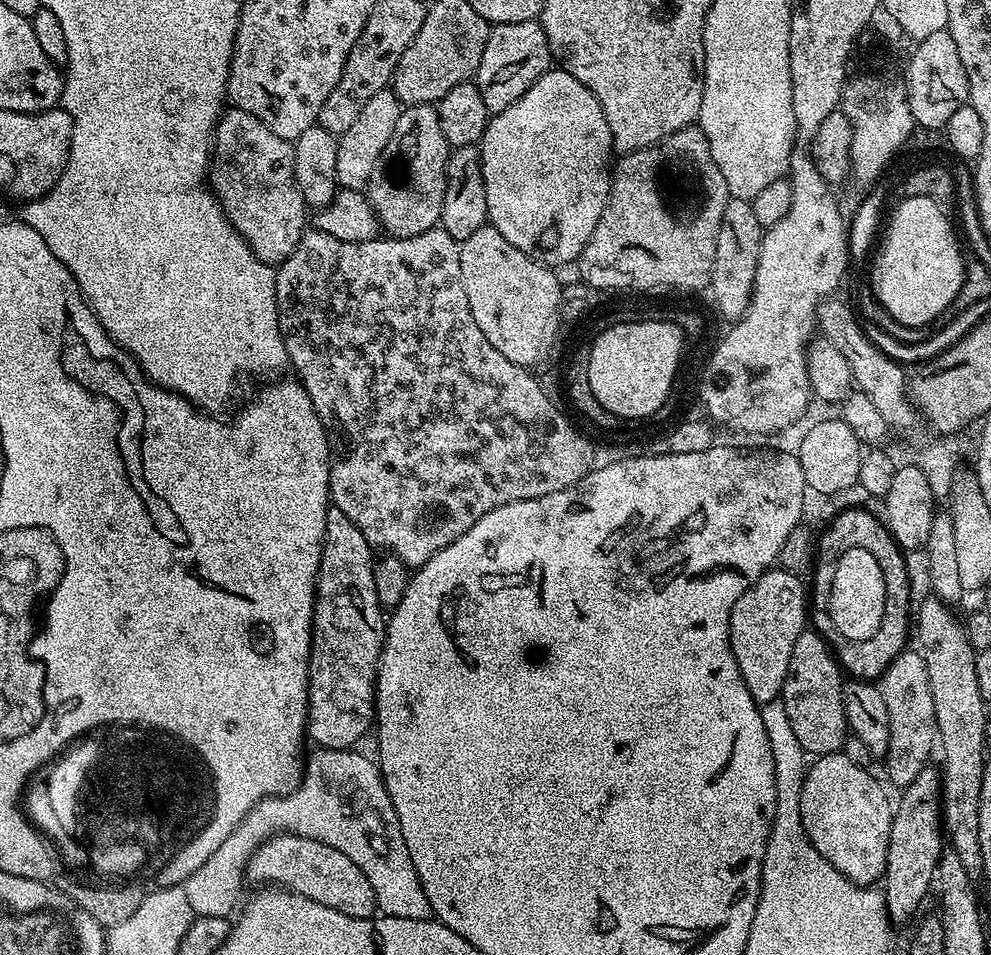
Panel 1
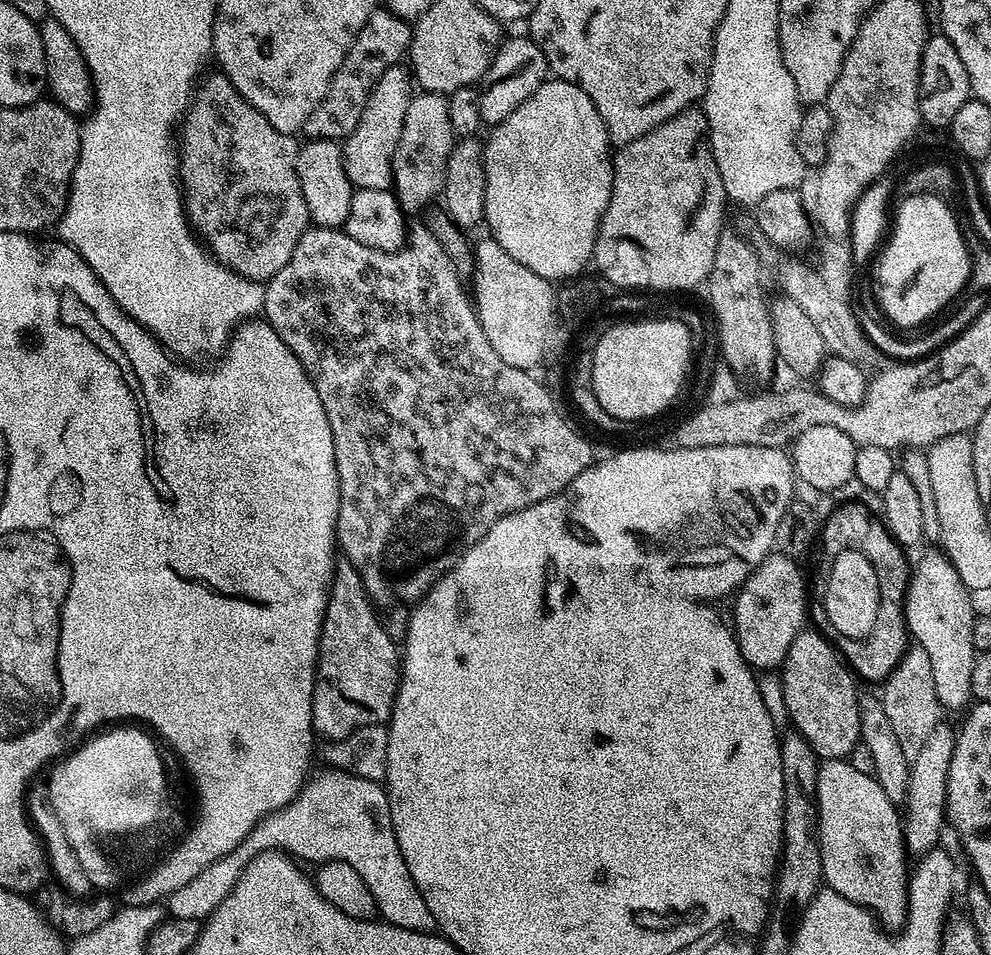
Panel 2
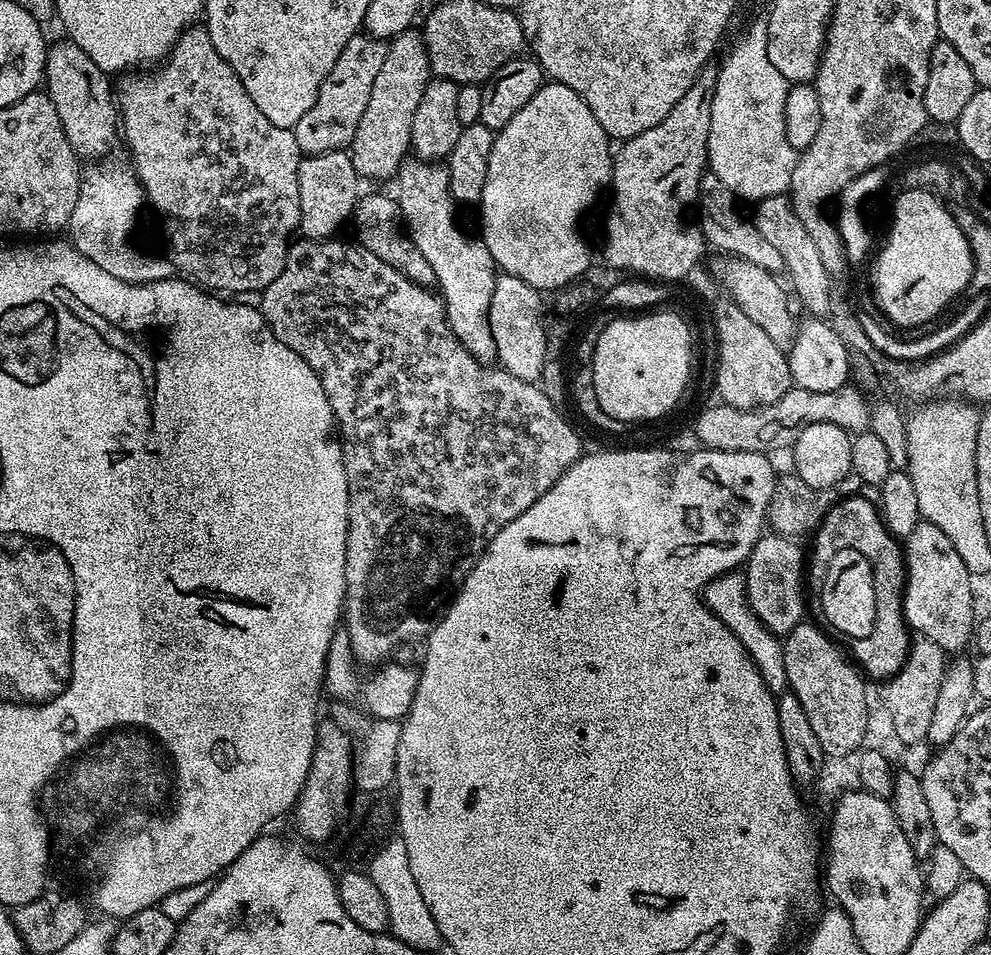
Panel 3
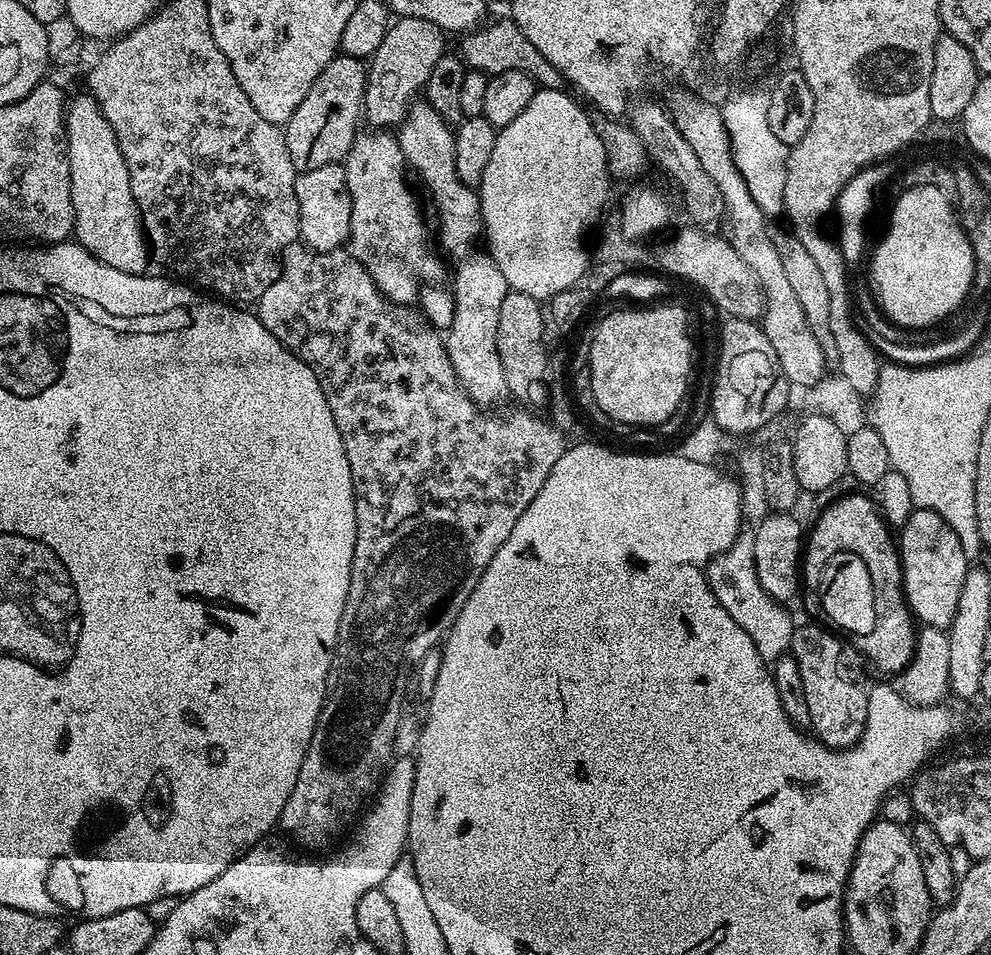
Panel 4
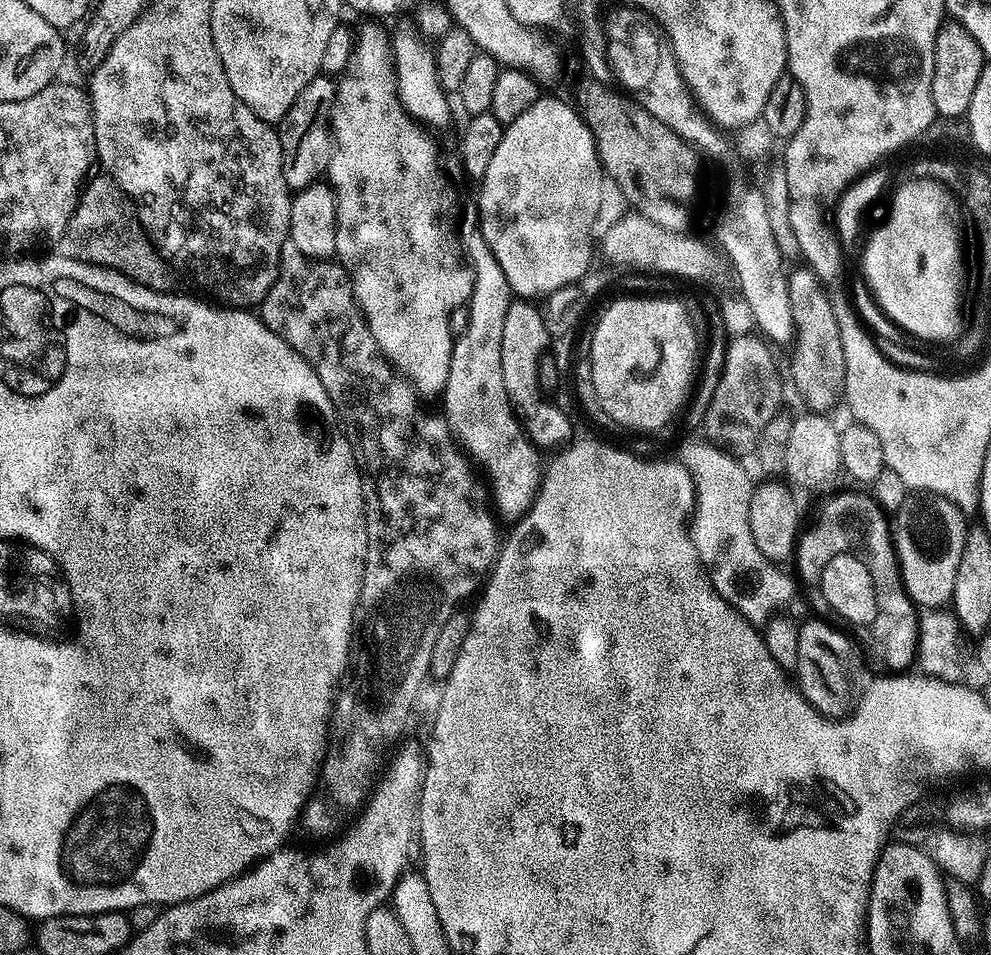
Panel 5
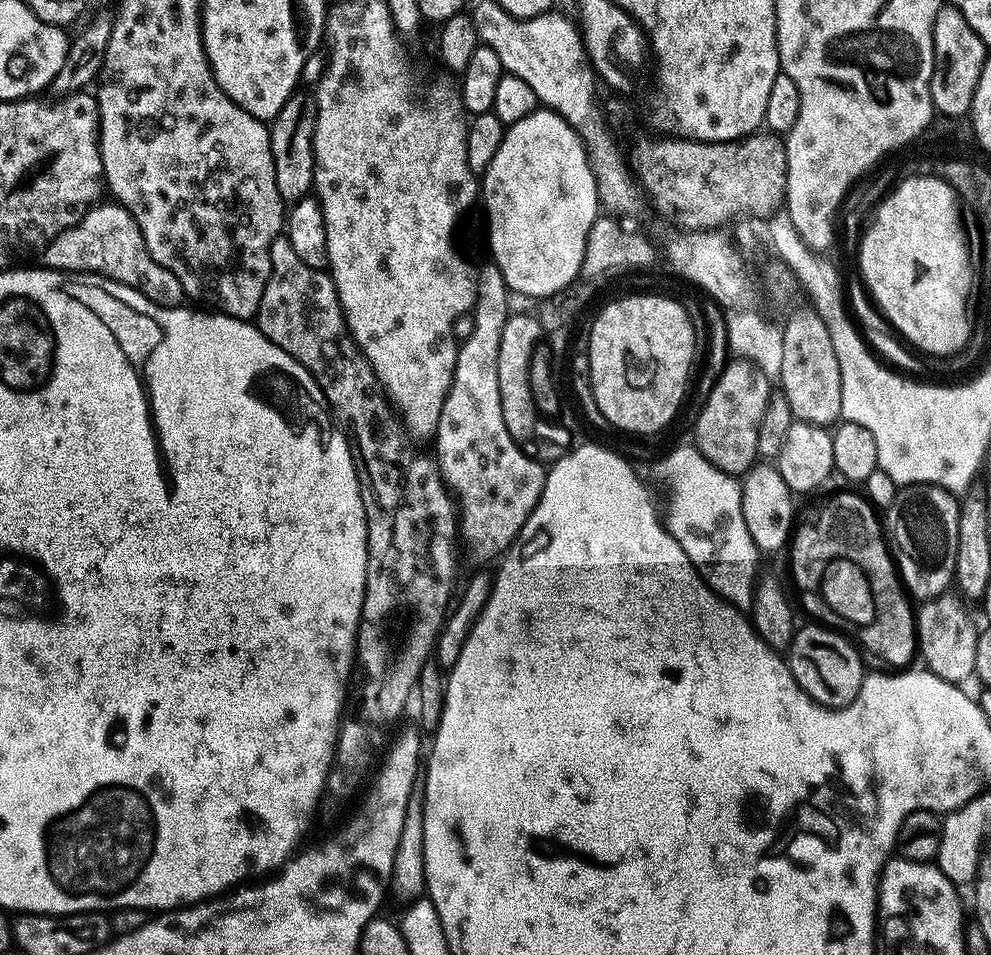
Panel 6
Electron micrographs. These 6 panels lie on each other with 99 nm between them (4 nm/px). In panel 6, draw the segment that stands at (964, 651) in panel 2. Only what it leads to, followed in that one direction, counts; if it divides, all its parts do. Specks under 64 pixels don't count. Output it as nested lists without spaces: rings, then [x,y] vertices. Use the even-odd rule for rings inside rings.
[[[910,484],[901,487],[894,502],[883,509],[884,535],[894,553],[905,589],[917,601],[934,600],[953,587],[958,558],[959,513],[957,497],[944,488],[939,488],[937,484]]]

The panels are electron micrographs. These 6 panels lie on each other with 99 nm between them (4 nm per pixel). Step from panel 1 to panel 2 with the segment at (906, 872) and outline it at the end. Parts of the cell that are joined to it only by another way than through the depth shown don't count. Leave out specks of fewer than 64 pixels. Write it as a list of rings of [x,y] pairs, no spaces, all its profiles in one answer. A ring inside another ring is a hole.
[[[947,722],[934,726],[930,738],[918,750],[918,754],[910,761],[910,782],[908,783],[908,797],[902,805],[902,823],[904,826],[904,846],[909,853],[923,854],[937,847],[941,843],[940,831],[946,828],[946,809],[948,807],[948,775],[950,774],[950,758],[954,754],[956,732]]]

